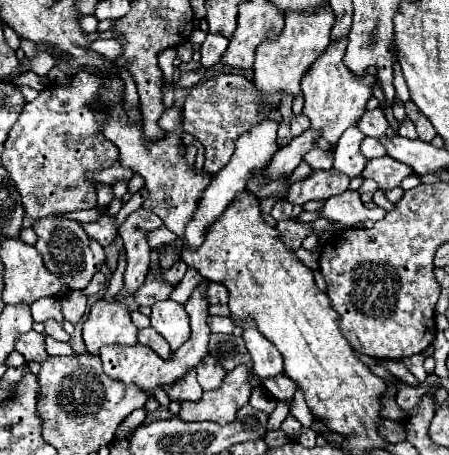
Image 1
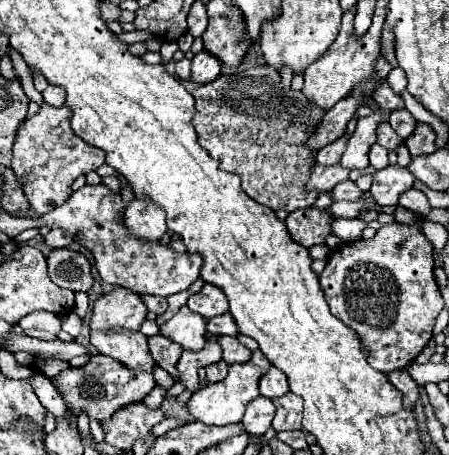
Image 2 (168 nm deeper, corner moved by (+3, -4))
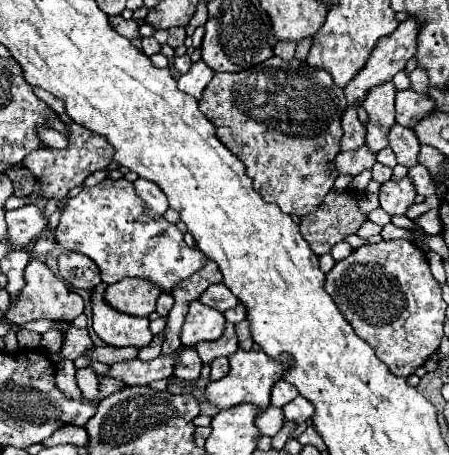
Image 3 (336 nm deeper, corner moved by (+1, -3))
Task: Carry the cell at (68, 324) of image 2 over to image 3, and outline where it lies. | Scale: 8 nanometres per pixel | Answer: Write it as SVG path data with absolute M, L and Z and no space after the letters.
M70 325L68 331L64 333L64 345L62 345L60 353L53 354L50 359L54 365L58 365L63 359L74 361L74 359L80 357L80 355L86 351L86 347L90 347L90 345L92 345L92 339L90 339L88 331Z

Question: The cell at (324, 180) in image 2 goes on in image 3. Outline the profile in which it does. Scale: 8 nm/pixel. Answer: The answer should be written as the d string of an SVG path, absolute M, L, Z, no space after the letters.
M360 147L356 151L346 151L346 153L338 153L334 159L334 171L338 175L350 175L356 177L358 173L362 173L364 169L372 169L372 165L376 163L374 153L368 151L368 147Z

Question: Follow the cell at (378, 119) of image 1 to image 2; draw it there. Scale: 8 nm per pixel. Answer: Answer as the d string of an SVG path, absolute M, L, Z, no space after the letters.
M388 122L380 124L378 130L376 130L376 134L378 134L378 144L384 146L384 148L388 148L390 152L396 152L398 146L404 144L404 138L400 138L400 136L392 130L392 126L390 126Z

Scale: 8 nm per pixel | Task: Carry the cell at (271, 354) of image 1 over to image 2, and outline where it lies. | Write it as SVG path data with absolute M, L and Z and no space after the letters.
M270 368L268 374L260 380L260 394L266 396L266 398L280 398L282 394L286 394L290 388L288 388L288 382L286 382L286 376L278 370L278 368Z

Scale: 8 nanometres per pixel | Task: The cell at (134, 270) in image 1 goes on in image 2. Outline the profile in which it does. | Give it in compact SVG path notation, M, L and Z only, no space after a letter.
M148 196L134 198L124 210L124 220L130 232L144 240L160 240L168 230L162 208L158 208L158 204L154 204Z

